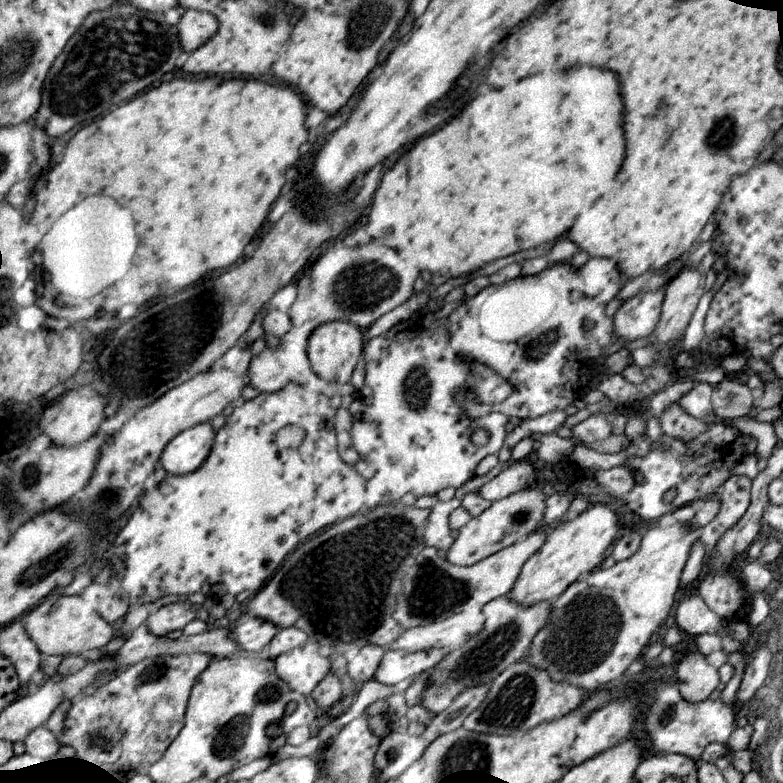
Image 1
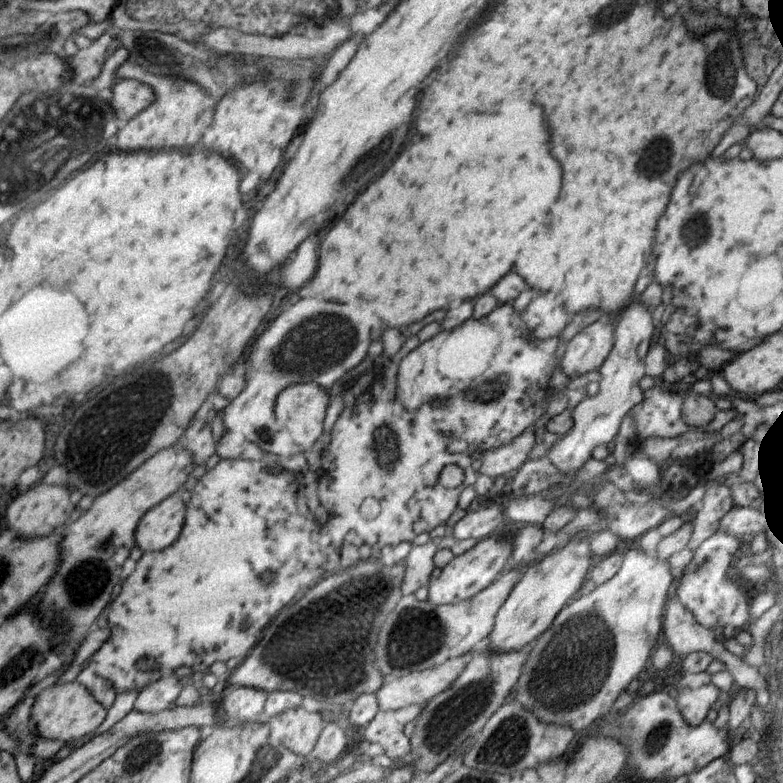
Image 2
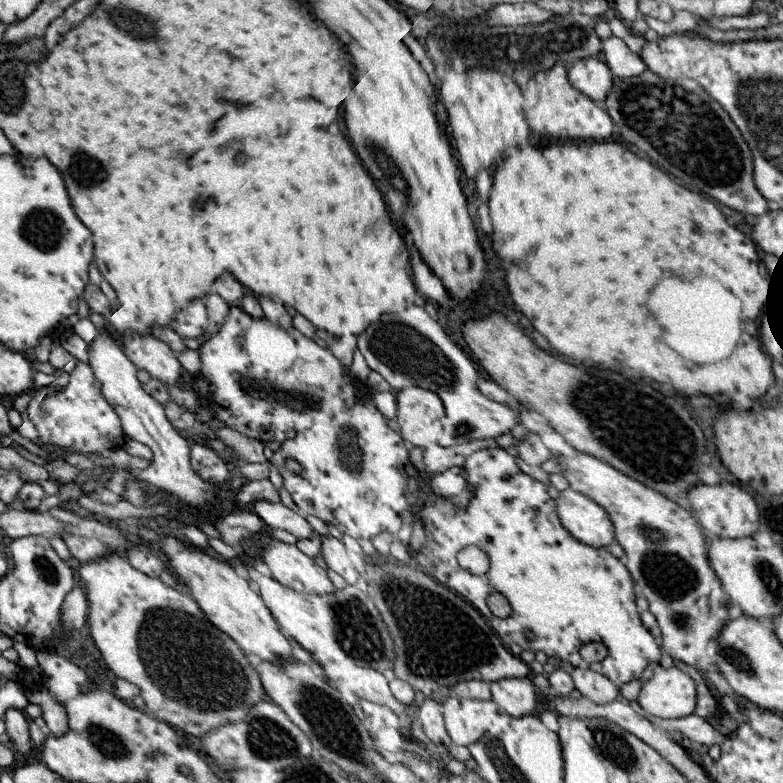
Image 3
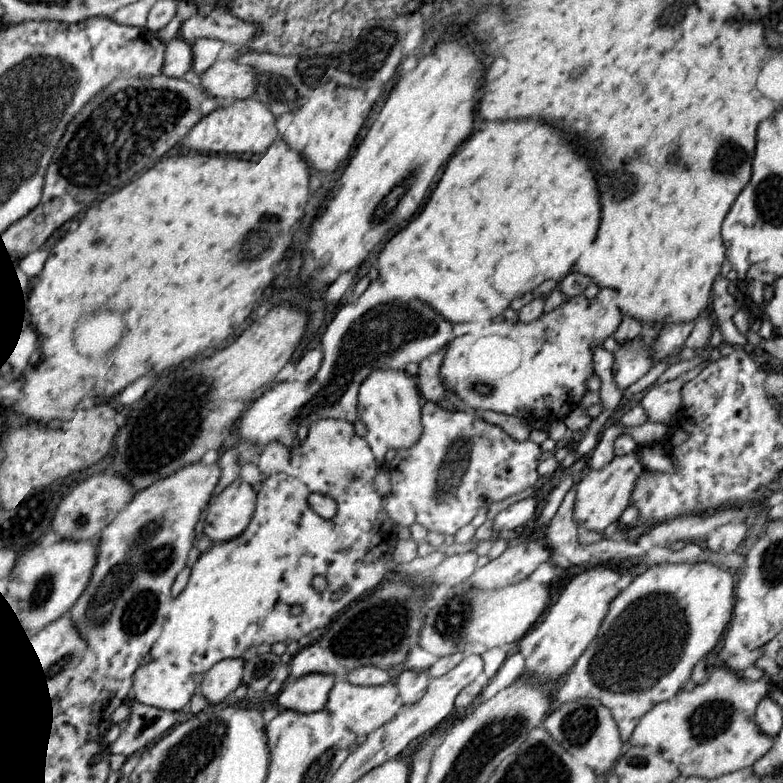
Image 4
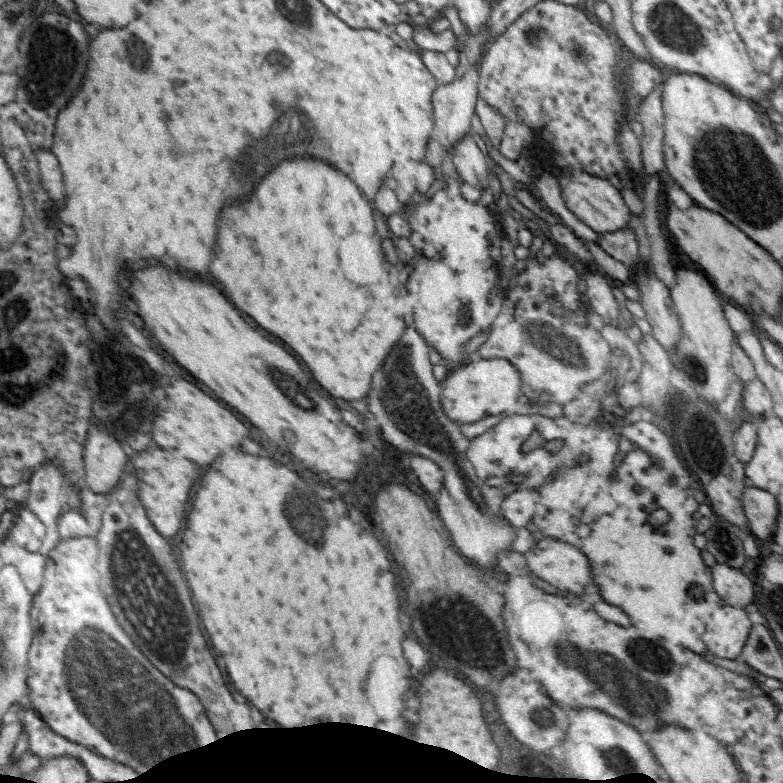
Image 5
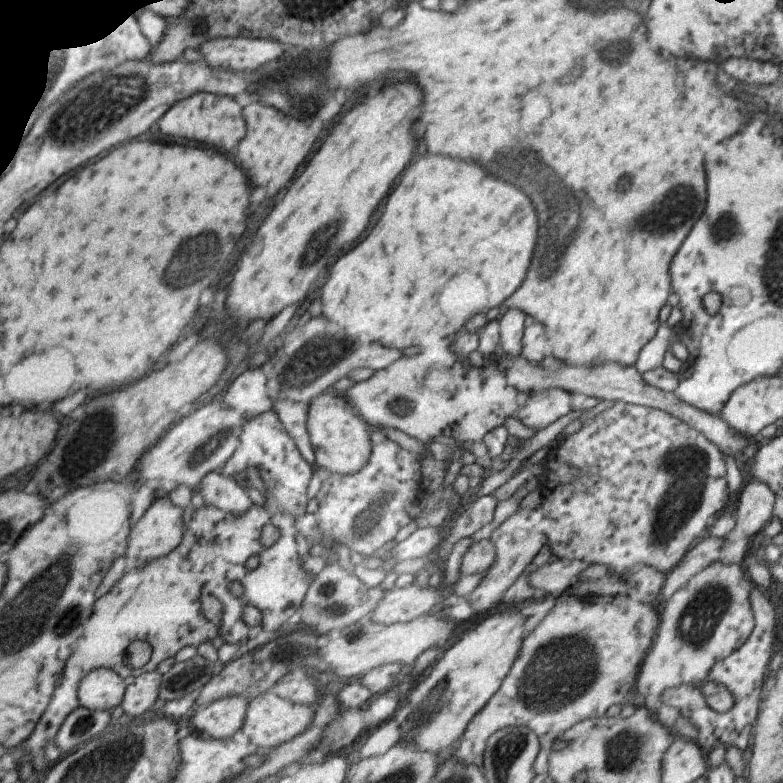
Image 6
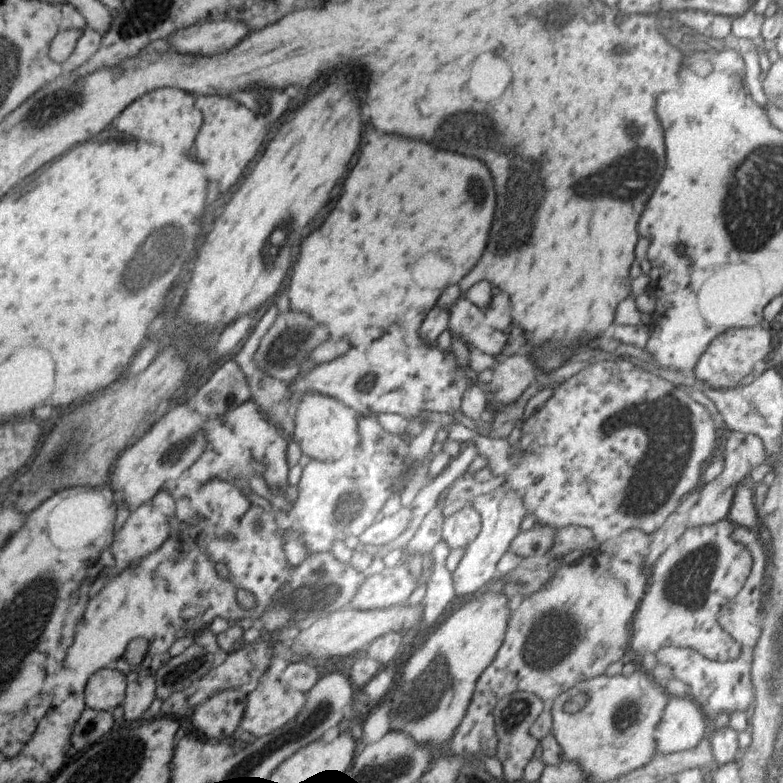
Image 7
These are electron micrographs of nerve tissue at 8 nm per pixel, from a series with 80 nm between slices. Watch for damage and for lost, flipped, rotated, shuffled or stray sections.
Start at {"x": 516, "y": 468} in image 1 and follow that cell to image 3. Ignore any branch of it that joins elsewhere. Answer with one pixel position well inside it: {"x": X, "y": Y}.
{"x": 277, "y": 515}

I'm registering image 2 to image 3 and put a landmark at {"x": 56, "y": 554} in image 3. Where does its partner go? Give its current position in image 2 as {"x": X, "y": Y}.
{"x": 687, "y": 558}

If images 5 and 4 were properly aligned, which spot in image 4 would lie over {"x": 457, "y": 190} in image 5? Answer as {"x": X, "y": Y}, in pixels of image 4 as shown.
{"x": 586, "y": 368}

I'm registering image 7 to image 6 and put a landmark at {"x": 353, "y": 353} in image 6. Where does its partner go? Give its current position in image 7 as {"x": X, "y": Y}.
{"x": 328, "y": 333}

